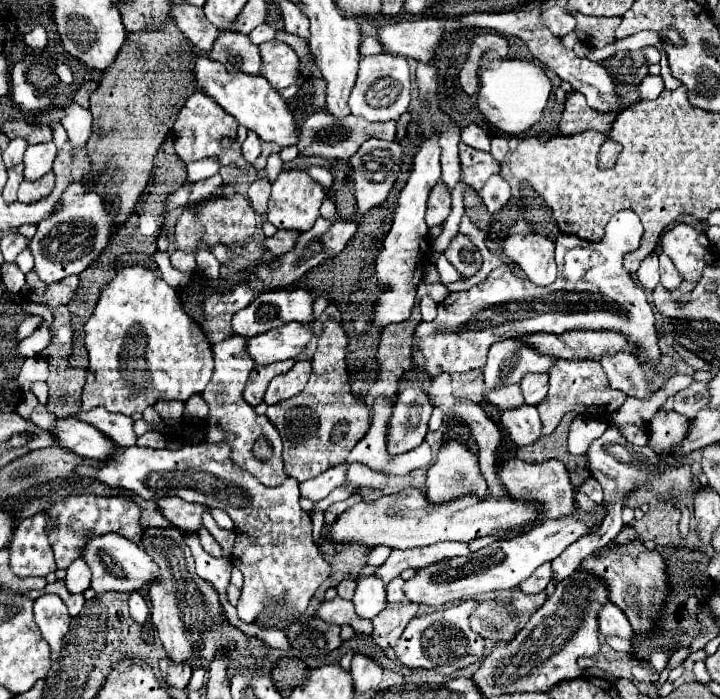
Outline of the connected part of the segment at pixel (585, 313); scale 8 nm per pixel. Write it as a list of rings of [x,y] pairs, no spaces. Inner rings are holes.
[[[622,210],[610,218],[606,224],[606,234],[600,242],[588,242],[580,240],[572,234],[560,234],[556,244],[556,266],[558,266],[558,280],[552,286],[534,286],[526,278],[520,278],[512,272],[510,264],[504,264],[490,272],[490,276],[482,282],[472,286],[464,292],[450,294],[444,302],[438,304],[438,316],[434,322],[422,322],[416,326],[414,340],[418,342],[418,348],[414,352],[426,354],[424,370],[430,376],[438,376],[442,372],[470,372],[484,368],[488,348],[496,342],[516,338],[522,334],[534,334],[534,332],[550,332],[550,334],[562,334],[566,330],[622,330],[638,346],[638,358],[642,362],[650,362],[654,358],[660,358],[658,338],[656,338],[656,322],[654,322],[654,310],[648,302],[646,292],[636,284],[630,272],[624,270],[622,262],[624,256],[638,248],[642,238],[642,224],[638,222],[638,216],[630,210]]]

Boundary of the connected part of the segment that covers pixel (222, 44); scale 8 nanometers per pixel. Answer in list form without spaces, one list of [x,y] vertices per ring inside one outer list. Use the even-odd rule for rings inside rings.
[[[220,32],[208,58],[222,62],[230,72],[258,74],[260,70],[258,46],[254,46],[246,34],[238,32]]]

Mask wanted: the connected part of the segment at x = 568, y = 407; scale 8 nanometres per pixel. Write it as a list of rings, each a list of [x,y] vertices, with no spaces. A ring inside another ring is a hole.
[[[558,360],[550,368],[550,390],[548,396],[536,406],[542,420],[542,432],[552,434],[568,412],[576,414],[614,414],[626,400],[626,394],[612,390],[600,362],[566,362]]]

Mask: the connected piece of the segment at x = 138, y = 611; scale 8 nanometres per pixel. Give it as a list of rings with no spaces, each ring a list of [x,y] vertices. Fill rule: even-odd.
[[[134,592],[134,594],[130,596],[130,614],[132,614],[132,618],[134,618],[136,622],[140,622],[140,624],[144,624],[146,618],[148,618],[148,614],[150,614],[150,608],[146,606],[142,594],[138,594],[138,592]]]

